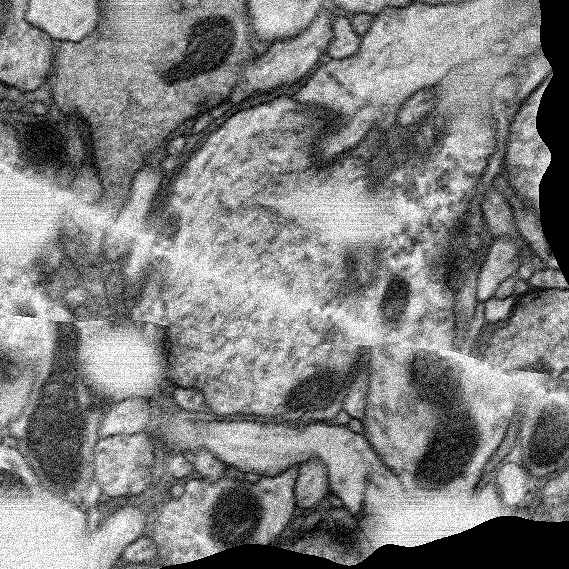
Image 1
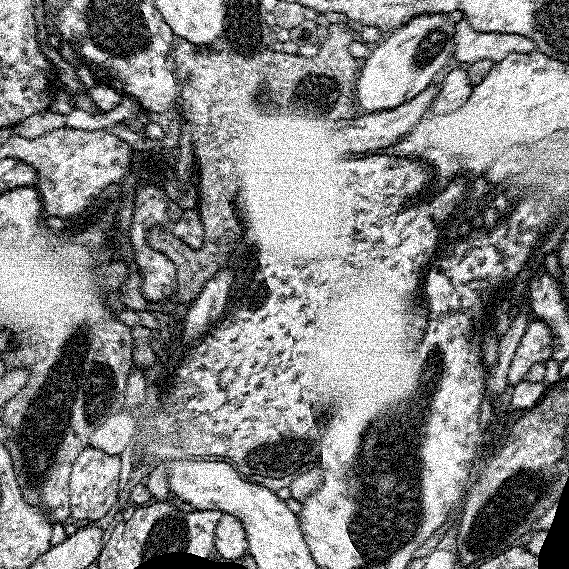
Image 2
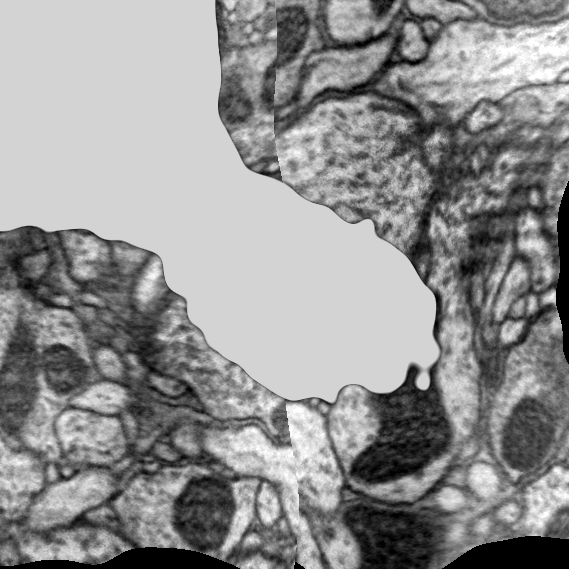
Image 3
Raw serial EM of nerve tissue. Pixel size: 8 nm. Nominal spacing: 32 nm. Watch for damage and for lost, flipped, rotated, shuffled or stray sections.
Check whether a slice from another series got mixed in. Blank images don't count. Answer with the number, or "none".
none

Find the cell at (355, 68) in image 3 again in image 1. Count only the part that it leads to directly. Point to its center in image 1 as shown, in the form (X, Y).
(287, 61)

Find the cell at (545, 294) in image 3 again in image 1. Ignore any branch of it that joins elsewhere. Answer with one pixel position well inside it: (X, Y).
(551, 279)

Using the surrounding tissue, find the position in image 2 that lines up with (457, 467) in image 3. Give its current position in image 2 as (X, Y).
(418, 558)

